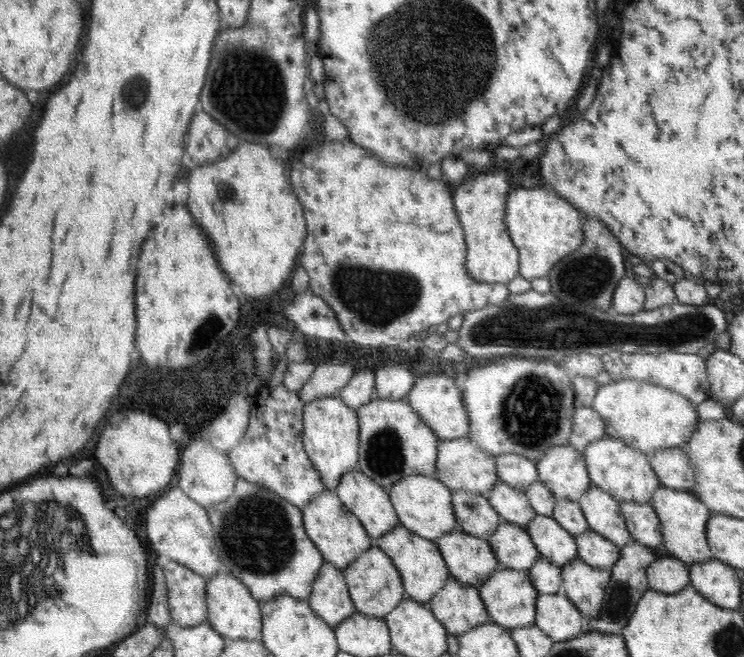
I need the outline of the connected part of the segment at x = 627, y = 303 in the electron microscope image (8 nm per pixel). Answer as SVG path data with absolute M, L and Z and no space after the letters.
M622 278L615 289L612 307L620 314L636 314L645 310L645 286L641 279Z

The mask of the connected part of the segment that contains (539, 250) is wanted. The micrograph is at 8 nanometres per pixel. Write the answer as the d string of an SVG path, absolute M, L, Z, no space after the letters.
M517 187L508 192L505 214L506 229L519 252L519 274L529 281L548 277L552 267L584 240L580 211L547 187Z

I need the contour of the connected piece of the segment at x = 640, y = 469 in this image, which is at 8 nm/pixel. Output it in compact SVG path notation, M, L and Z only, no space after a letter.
M605 436L597 442L590 443L582 453L591 484L611 494L620 503L623 501L634 501L638 504L650 503L652 494L662 486L649 463L649 455L622 440Z

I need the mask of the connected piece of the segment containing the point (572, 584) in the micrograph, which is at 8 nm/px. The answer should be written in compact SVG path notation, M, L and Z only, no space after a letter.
M576 557L561 567L562 593L585 619L601 618L602 597L611 580L610 570L600 570Z

